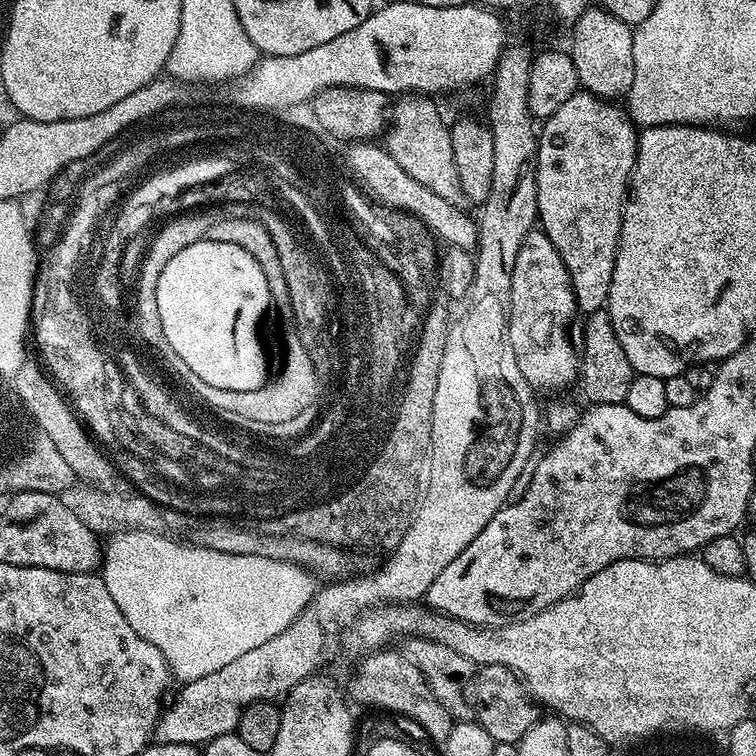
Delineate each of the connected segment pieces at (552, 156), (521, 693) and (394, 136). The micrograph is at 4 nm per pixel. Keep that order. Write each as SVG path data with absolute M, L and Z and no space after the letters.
M578 90L554 114L543 121L536 146L536 214L539 227L562 254L570 274L576 307L581 313L599 312L608 303L616 251L620 245L620 223L636 161L637 125L619 103Z
M486 664L473 671L470 699L476 723L482 725L486 734L490 734L490 738L494 738L497 744L519 744L522 734L526 734L530 726L542 719L537 701L528 695L520 677L515 676L504 664Z
M404 94L395 101L390 112L390 127L387 129L386 147L388 153L410 174L410 178L430 186L434 194L446 198L446 202L460 204L464 191L458 182L458 166L454 166L454 146L450 146L452 129L449 121L444 121L442 113L436 109L437 101L427 96Z

